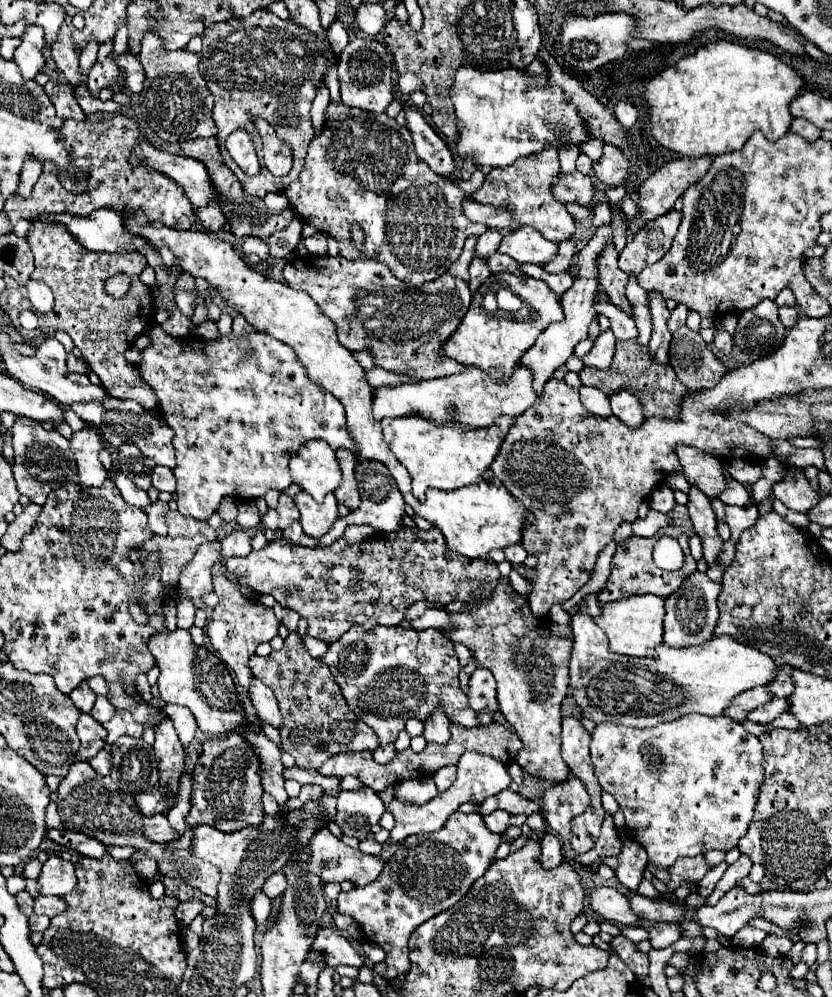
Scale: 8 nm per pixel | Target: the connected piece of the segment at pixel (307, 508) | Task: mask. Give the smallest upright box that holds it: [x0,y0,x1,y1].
[297,491,339,537]

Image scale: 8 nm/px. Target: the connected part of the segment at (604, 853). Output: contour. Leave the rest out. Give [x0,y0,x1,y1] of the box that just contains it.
[575,815,621,865]

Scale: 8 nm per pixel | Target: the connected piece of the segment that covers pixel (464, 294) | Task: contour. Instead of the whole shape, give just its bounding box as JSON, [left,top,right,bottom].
[283,255,471,379]

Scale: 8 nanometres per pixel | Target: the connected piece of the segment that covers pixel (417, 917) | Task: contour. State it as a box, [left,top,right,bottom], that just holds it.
[337,811,501,981]

